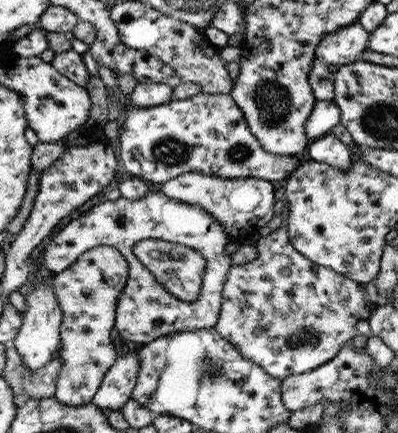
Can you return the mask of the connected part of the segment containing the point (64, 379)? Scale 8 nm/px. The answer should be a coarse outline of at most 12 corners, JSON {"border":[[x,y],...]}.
{"border":[[114,246],[54,277],[62,309],[55,398],[92,402],[119,354],[130,274]]}

